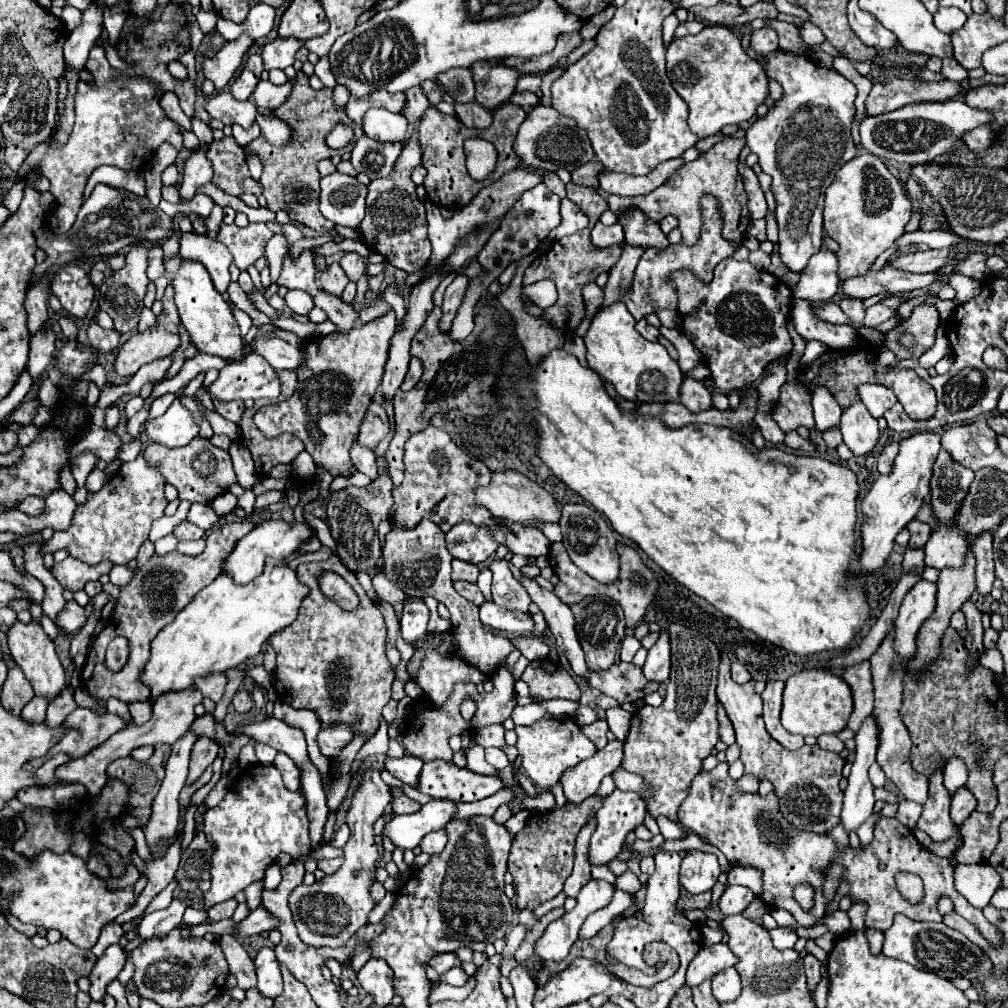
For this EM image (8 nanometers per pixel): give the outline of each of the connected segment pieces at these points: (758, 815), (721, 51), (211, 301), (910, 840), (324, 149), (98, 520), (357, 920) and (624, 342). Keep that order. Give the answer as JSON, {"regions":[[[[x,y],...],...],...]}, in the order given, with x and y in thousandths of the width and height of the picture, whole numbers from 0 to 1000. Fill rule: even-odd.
{"regions":[[[[712,757],[706,765],[696,765],[688,771],[685,787],[675,799],[673,813],[677,818],[688,822],[696,834],[712,840],[726,858],[734,856],[756,862],[758,884],[754,890],[764,900],[780,902],[792,914],[792,918],[808,918],[813,910],[817,910],[817,874],[810,862],[821,862],[831,850],[831,844],[827,844],[827,834],[823,828],[792,824],[780,816],[780,813],[772,807],[772,793],[768,787],[758,793],[752,787],[736,789],[722,769],[722,757]],[[794,876],[802,876],[808,882],[808,900],[802,904],[798,904],[788,892],[788,882]]],[[[702,25],[692,35],[667,39],[661,47],[661,68],[667,86],[685,108],[683,124],[694,138],[714,132],[718,124],[744,120],[762,92],[762,76],[752,61],[736,51],[734,39],[722,27],[714,25]]],[[[181,259],[181,265],[177,267],[177,271],[171,277],[171,283],[175,289],[173,299],[179,309],[179,318],[187,326],[194,346],[198,350],[214,352],[224,358],[238,358],[242,354],[242,338],[240,338],[236,320],[228,309],[226,301],[222,299],[222,295],[214,289],[214,285],[210,285],[210,277],[208,277],[204,265],[194,259]]],[[[871,810],[867,821],[867,834],[853,844],[837,844],[837,848],[833,850],[833,856],[837,856],[837,860],[841,862],[839,866],[839,874],[843,874],[843,890],[849,894],[859,894],[861,896],[861,906],[859,906],[859,918],[865,922],[873,922],[879,924],[881,920],[885,920],[887,908],[889,906],[897,906],[899,910],[907,912],[907,914],[935,914],[935,908],[931,906],[931,894],[935,890],[942,890],[946,896],[946,904],[950,908],[960,912],[962,916],[966,916],[972,926],[984,934],[984,932],[992,932],[990,922],[976,910],[976,906],[968,900],[964,900],[962,896],[946,882],[946,860],[942,858],[940,852],[931,850],[927,846],[923,846],[919,840],[915,840],[911,836],[911,832],[907,830],[907,826],[895,818],[889,811]],[[889,866],[907,866],[917,874],[917,888],[913,896],[903,896],[901,892],[895,890],[895,886],[889,880]]],[[[302,70],[294,72],[294,76],[290,78],[288,96],[272,112],[278,118],[284,118],[294,128],[294,138],[290,140],[290,144],[286,144],[284,148],[272,148],[270,144],[266,144],[264,140],[260,140],[256,136],[250,142],[246,142],[246,146],[244,146],[244,150],[250,148],[260,158],[262,170],[260,170],[258,182],[262,186],[262,195],[266,199],[266,207],[270,207],[270,209],[282,207],[282,209],[286,209],[290,219],[296,219],[296,221],[300,221],[304,225],[310,225],[312,229],[317,229],[317,231],[327,229],[331,225],[329,219],[321,217],[321,213],[315,207],[315,191],[317,191],[315,180],[317,180],[317,174],[315,174],[313,164],[315,164],[315,160],[325,158],[329,154],[335,153],[339,155],[343,151],[348,151],[353,140],[361,134],[361,131],[343,116],[341,110],[335,110],[329,104],[329,88],[321,86],[317,90],[312,90],[306,84],[306,74]],[[335,122],[351,126],[352,138],[349,138],[342,147],[336,149],[327,148],[323,144],[323,136]]],[[[141,451],[129,459],[121,459],[117,469],[99,487],[87,489],[85,499],[75,503],[71,523],[67,523],[67,527],[56,527],[42,547],[54,549],[58,545],[67,545],[71,553],[89,561],[104,555],[109,555],[113,561],[125,561],[147,535],[151,519],[163,511],[167,501],[163,481],[163,473],[155,465],[149,465]]],[[[365,761],[359,767],[359,775],[349,789],[347,803],[343,807],[343,816],[347,820],[347,832],[341,838],[341,856],[331,868],[323,868],[312,878],[298,878],[288,888],[288,902],[296,922],[296,928],[302,936],[310,939],[341,939],[343,934],[365,916],[367,904],[375,898],[369,892],[367,880],[373,874],[373,856],[377,844],[373,840],[371,816],[381,807],[389,789],[385,779],[379,775],[373,761]]],[[[607,301],[593,309],[585,320],[579,340],[583,346],[583,364],[599,378],[605,378],[615,394],[633,400],[665,400],[675,394],[675,380],[679,370],[653,338],[641,338],[631,326],[631,318],[619,301]]]]}

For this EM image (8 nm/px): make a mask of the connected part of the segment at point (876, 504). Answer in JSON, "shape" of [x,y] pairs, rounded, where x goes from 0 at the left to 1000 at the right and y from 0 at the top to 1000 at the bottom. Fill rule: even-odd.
{"shape":[[[917,428],[907,430],[901,436],[893,438],[893,449],[887,457],[887,463],[881,471],[873,471],[861,491],[855,497],[855,509],[859,509],[861,517],[855,521],[855,568],[873,566],[879,559],[887,533],[895,523],[899,523],[915,503],[915,497],[923,491],[923,475],[925,475],[925,459],[929,457],[929,451],[933,449],[933,430]],[[867,515],[867,517],[863,517]]]}

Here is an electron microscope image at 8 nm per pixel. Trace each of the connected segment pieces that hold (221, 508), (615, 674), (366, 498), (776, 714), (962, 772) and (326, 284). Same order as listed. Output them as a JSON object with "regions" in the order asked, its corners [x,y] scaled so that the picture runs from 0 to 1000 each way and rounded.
{"regions":[[[[224,487],[222,491],[214,493],[208,501],[210,501],[210,505],[214,507],[214,511],[216,511],[216,513],[222,513],[222,511],[230,509],[230,507],[232,507],[232,503],[236,503],[236,493],[234,493],[234,491],[230,491],[228,487]]],[[[619,656],[609,658],[599,668],[585,668],[583,678],[585,682],[595,684],[599,689],[605,689],[615,695],[615,699],[629,697],[637,689],[643,689],[653,684],[653,678],[639,674],[635,662]]],[[[379,471],[377,475],[363,483],[345,481],[343,485],[329,489],[325,499],[325,519],[329,533],[333,537],[335,553],[347,566],[351,568],[375,566],[375,555],[379,553],[375,521],[377,517],[387,515],[387,503],[389,503],[389,475],[385,475],[385,471]]],[[[762,676],[760,684],[756,688],[758,695],[758,717],[760,725],[764,727],[766,733],[770,733],[776,741],[780,743],[792,743],[798,739],[796,729],[786,729],[782,727],[776,717],[774,717],[774,701],[776,701],[776,686],[778,686],[778,676]]],[[[942,753],[940,759],[937,761],[937,781],[942,785],[942,789],[946,789],[948,783],[952,783],[952,779],[956,781],[960,773],[960,765],[956,761],[954,753]]],[[[329,261],[329,263],[319,271],[319,275],[317,275],[317,287],[325,289],[325,291],[329,291],[329,293],[333,293],[333,295],[339,293],[341,285],[343,285],[345,281],[347,281],[347,277],[345,277],[345,273],[341,273],[341,267],[339,267],[335,261]]]]}

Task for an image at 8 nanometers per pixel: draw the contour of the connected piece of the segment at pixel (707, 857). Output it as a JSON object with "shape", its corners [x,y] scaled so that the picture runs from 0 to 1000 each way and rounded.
{"shape":[[[683,844],[675,860],[675,878],[685,888],[700,886],[700,884],[706,884],[714,866],[716,864],[710,848],[696,846],[696,844]]]}

